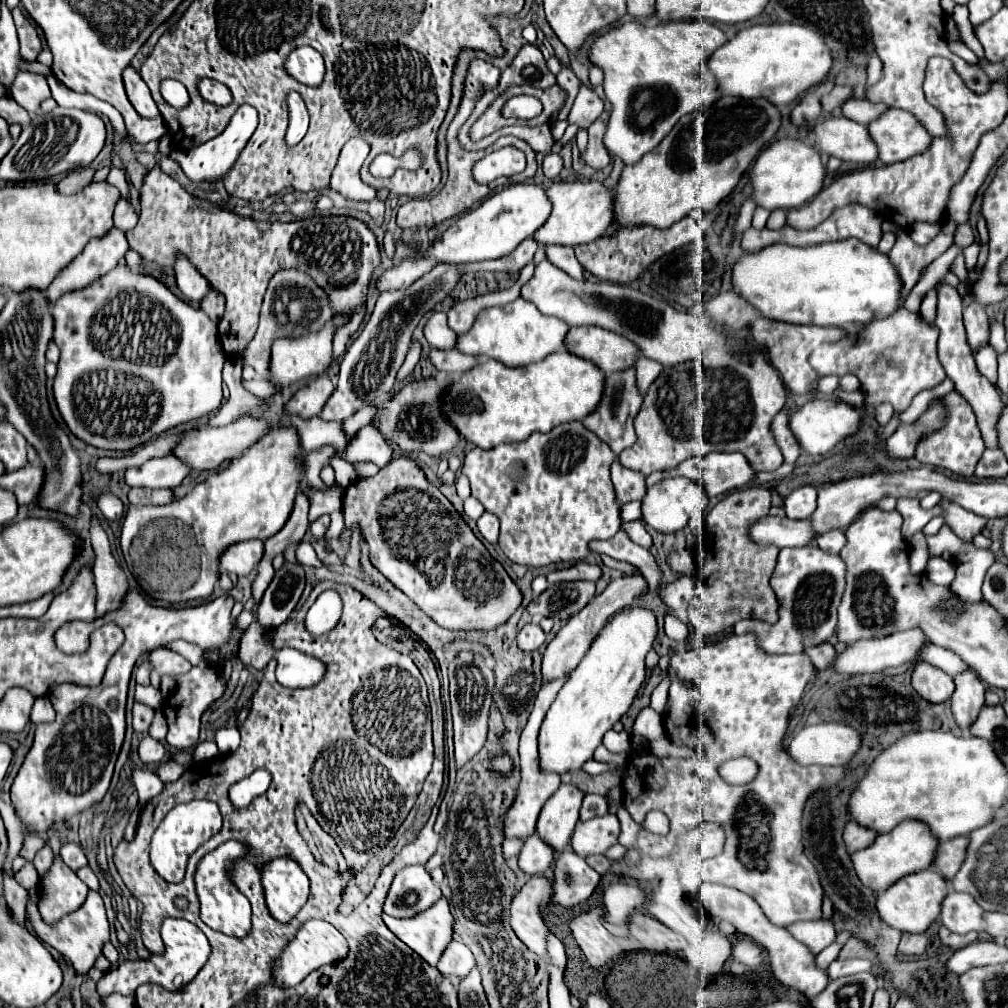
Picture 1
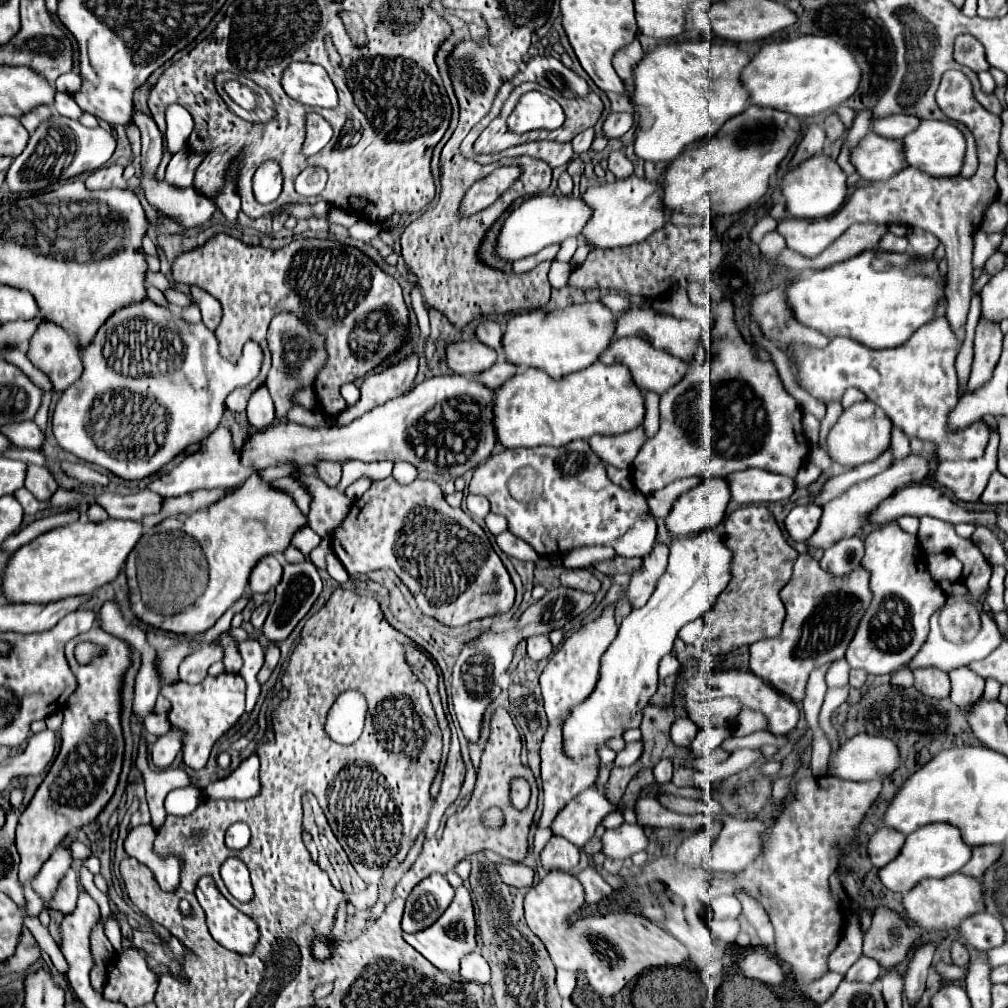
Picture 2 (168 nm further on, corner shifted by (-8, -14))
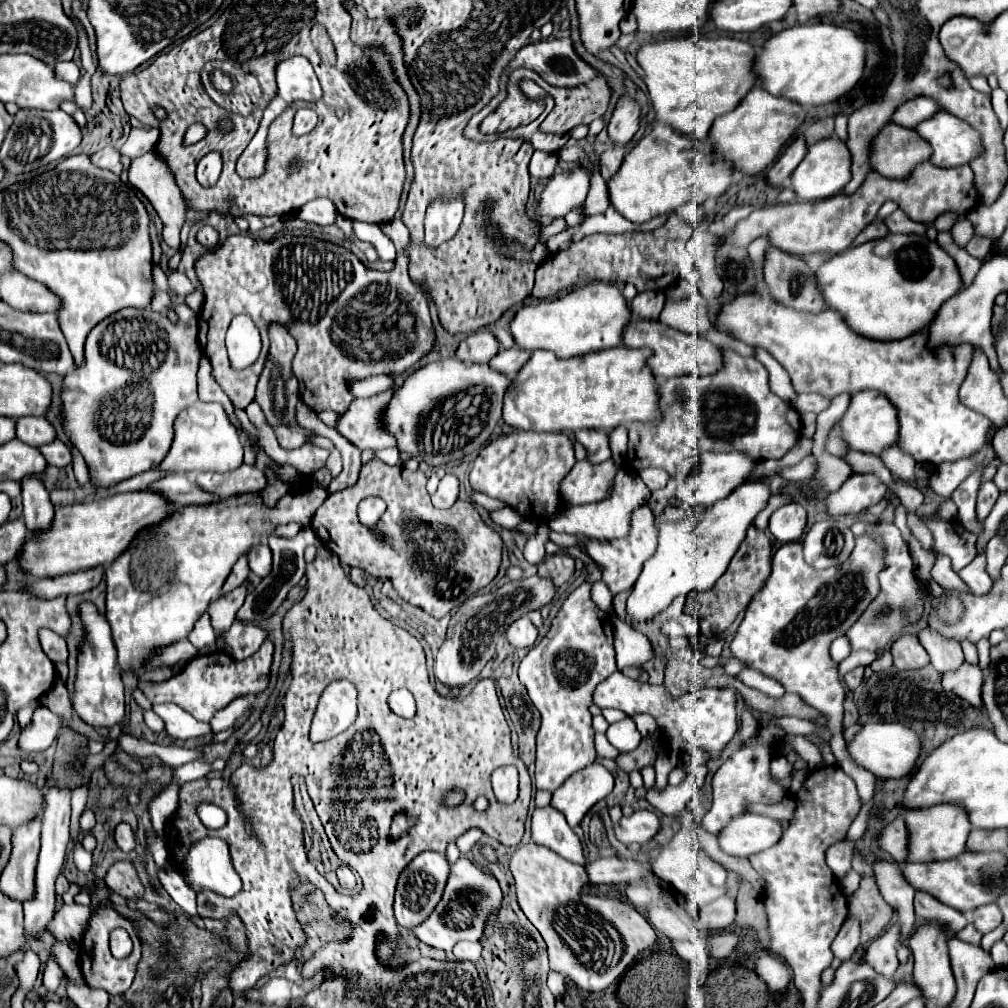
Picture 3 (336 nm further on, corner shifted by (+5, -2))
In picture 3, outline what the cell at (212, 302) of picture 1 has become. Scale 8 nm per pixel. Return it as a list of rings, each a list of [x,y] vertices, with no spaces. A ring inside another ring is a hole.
[[[150,151],[150,153],[144,153],[142,157],[136,157],[132,159],[130,167],[128,167],[128,185],[132,185],[134,189],[138,189],[150,203],[152,207],[156,209],[158,217],[162,219],[164,223],[164,229],[162,229],[162,239],[178,249],[178,252],[168,261],[168,267],[172,270],[176,270],[180,259],[182,257],[180,231],[182,231],[182,225],[186,221],[186,213],[188,213],[188,201],[184,199],[184,193],[180,191],[170,167],[164,163],[164,159],[156,153],[156,151]]]

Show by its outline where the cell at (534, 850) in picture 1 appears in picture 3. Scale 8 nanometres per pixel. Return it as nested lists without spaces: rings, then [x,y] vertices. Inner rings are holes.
[[[550,805],[544,809],[534,809],[532,815],[532,841],[556,851],[560,857],[584,865],[582,843],[576,833],[568,827],[562,813],[552,809]]]

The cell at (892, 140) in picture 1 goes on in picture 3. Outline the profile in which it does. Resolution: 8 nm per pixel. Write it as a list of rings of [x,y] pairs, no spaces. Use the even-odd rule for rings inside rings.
[[[938,111],[916,125],[916,135],[932,149],[930,163],[936,167],[958,167],[982,153],[980,135],[962,119]]]

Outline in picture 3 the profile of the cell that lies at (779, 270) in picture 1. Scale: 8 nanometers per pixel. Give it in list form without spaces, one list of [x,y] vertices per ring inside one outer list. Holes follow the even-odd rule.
[[[886,235],[886,243],[894,243],[888,257],[876,255],[878,241],[868,241],[858,247],[848,247],[844,253],[834,255],[816,269],[816,285],[824,301],[824,309],[834,309],[858,335],[868,335],[870,339],[902,339],[908,333],[922,329],[940,309],[940,305],[958,293],[960,275],[954,259],[926,235]]]

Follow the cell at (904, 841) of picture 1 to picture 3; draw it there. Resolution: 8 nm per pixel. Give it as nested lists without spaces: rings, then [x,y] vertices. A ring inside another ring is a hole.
[[[936,805],[928,809],[910,809],[904,813],[908,827],[908,855],[906,863],[932,863],[954,859],[964,853],[968,833],[972,829],[966,811],[958,805]]]

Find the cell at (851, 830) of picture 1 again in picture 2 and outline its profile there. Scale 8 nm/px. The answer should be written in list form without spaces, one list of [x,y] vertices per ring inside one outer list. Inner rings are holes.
[[[881,827],[871,839],[869,839],[869,845],[867,845],[867,851],[869,851],[869,859],[871,863],[881,869],[885,867],[893,857],[899,855],[901,847],[905,845],[905,835],[891,829],[891,827]]]

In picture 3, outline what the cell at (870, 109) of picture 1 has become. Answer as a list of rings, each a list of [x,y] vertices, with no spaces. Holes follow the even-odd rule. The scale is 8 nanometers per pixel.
[[[916,97],[910,101],[904,101],[900,107],[896,107],[896,111],[892,113],[892,121],[896,121],[900,127],[916,127],[920,121],[928,119],[928,115],[934,115],[936,111],[940,111],[938,103],[934,103],[932,99],[926,97]]]

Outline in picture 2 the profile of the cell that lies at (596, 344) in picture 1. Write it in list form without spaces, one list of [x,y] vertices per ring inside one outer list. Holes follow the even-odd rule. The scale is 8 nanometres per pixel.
[[[621,337],[621,339],[615,339],[609,349],[603,353],[601,357],[603,363],[607,365],[613,365],[613,363],[623,363],[631,369],[631,375],[635,379],[635,383],[643,389],[643,391],[653,391],[653,393],[663,393],[667,391],[669,387],[673,387],[675,383],[681,381],[681,377],[689,371],[689,363],[667,353],[667,351],[659,351],[655,349],[653,345],[649,345],[647,339],[643,337]]]

